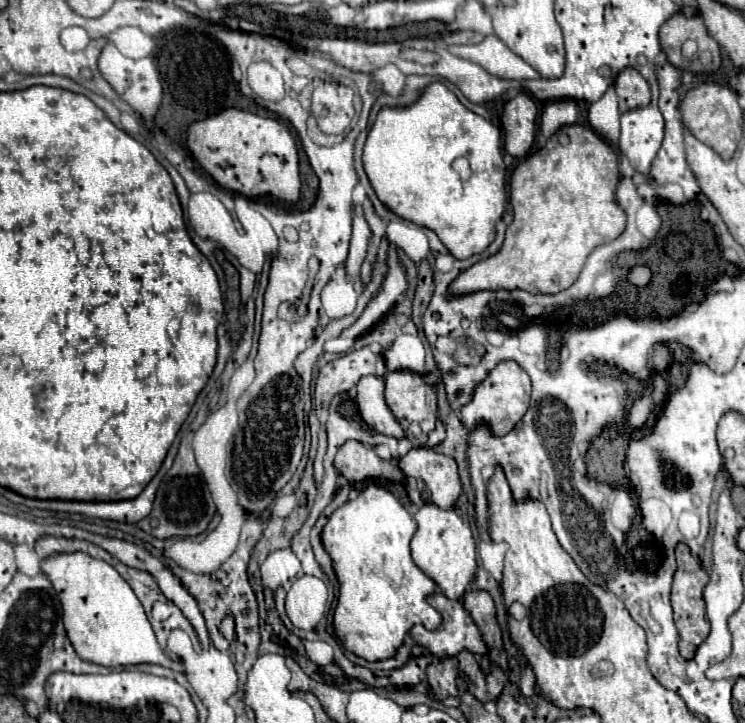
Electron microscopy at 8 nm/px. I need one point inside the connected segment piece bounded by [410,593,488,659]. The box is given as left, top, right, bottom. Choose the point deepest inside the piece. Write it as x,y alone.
458,632

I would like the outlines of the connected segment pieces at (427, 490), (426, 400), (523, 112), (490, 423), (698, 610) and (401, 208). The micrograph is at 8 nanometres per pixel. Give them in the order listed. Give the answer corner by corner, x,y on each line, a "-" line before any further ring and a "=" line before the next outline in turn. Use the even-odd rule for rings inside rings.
414,447
400,459
398,465
404,475
416,479
424,503
450,509
458,501
462,483
458,477
458,465
452,457
428,447
=
410,371
388,373
386,403
406,431
410,429
412,423
416,423
424,435
436,427
438,419
436,391
418,373
=
526,93
512,97
504,105
502,113
502,129
504,129
504,149
512,157
524,157
536,133
536,103
=
500,361
488,373
488,377
474,387
472,401
460,409
460,421
470,431
480,425
486,425
492,435
496,437
506,435
526,413
530,403
530,391
532,391
532,383
528,373
516,361
=
686,543
676,545
676,561
678,561
678,571
674,575
674,585
672,585
672,607
674,607
674,623
680,633
680,655
684,659
692,659
698,645
708,637
710,633
710,623
706,619
706,603
702,599
702,591
708,585
708,575
700,567
698,559
692,557
690,547
=
436,81
426,87
412,107
380,109
368,133
362,159
380,201
402,219
432,229
456,259
468,259
482,253
494,241
496,221
506,209
506,165
502,159
500,129
466,109
444,83
-
458,157
466,157
470,161
472,175
468,181
462,181
452,169
452,161

